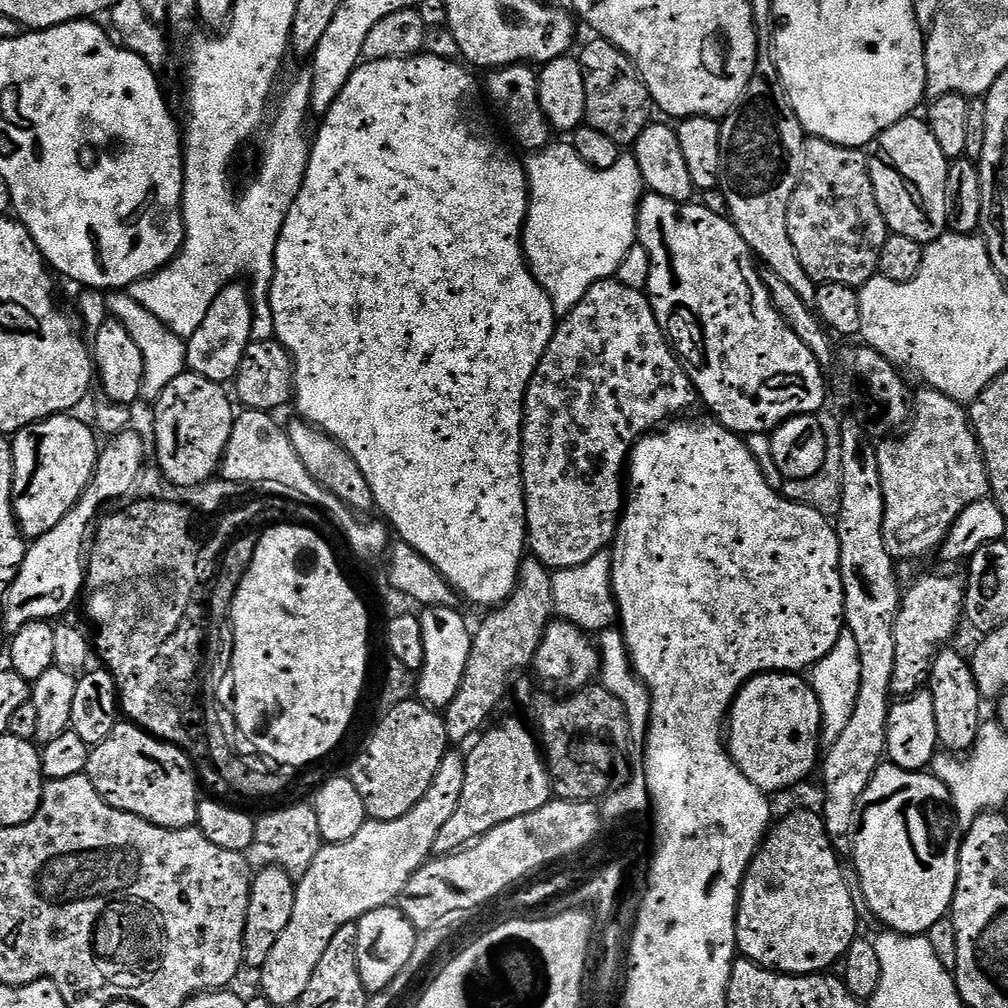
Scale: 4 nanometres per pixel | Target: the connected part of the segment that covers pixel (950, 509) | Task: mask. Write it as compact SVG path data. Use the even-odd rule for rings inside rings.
M927 386L921 387L921 392L914 396L914 407L910 412L910 419L906 425L905 436L897 435L895 438L888 438L885 444L881 443L877 447L878 454L878 474L882 478L882 498L884 499L884 521L882 522L882 534L886 538L886 550L890 550L893 561L900 560L916 560L919 556L924 556L927 552L932 552L943 545L944 540L948 537L948 532L952 528L952 523L961 516L971 504L985 499L989 495L988 491L988 471L986 470L986 462L984 455L980 449L980 443L976 437L976 432L972 428L972 419L968 416L968 408L963 403L954 398L950 398L946 394L942 394L938 390Z

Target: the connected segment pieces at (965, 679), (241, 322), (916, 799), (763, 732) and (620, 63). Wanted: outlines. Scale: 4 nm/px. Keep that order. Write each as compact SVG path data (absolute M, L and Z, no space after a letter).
M951 648L941 649L932 664L928 690L934 698L934 718L937 723L941 747L947 751L964 754L971 751L982 723L980 710L984 699L974 680L971 663Z
M243 283L228 284L214 298L210 310L206 310L206 318L202 318L202 326L187 337L186 360L187 371L202 374L202 378L210 378L210 382L227 385L235 381L238 366L242 366L242 354L246 354L248 345L252 343L252 294Z
M885 762L874 778L870 778L870 786L866 786L866 794L862 794L862 805L867 807L861 811L858 821L854 861L860 892L869 910L884 923L885 929L900 932L903 936L928 933L934 922L949 915L958 882L962 828L952 807L950 790L946 790L931 771L911 772Z
M764 672L748 680L726 721L726 747L732 760L766 793L800 784L822 760L822 710L811 683L791 672Z
M592 38L592 41L578 52L582 66L582 82L586 82L586 114L587 127L602 130L614 142L622 146L635 145L637 138L653 123L654 105L652 95L646 82L640 77L633 60L618 46L608 40Z

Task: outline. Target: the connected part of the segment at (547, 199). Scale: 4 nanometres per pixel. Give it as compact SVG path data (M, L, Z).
M553 142L548 147L540 149L539 152L529 155L527 159L528 220L524 224L524 239L522 241L524 254L528 262L528 267L536 275L536 281L544 287L546 294L552 299L552 305L554 306L557 317L563 318L568 312L574 310L574 306L578 306L578 302L582 302L582 298L586 298L590 286L594 286L600 280L610 280L615 277L622 258L626 258L626 250L630 250L630 246L637 243L636 211L639 210L641 199L646 192L644 179L638 170L638 162L636 161L635 155L621 155L620 160L614 162L614 166L610 166L610 170L594 170L590 166L586 166L586 162L582 162L582 158L578 158L578 154L572 148L571 143L568 142L564 142L564 144Z

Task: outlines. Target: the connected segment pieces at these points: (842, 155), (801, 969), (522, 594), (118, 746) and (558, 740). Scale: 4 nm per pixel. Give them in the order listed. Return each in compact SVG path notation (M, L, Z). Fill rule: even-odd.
M815 138L804 145L804 173L800 176L800 185L794 190L788 207L788 229L790 242L798 250L798 262L806 274L817 284L842 282L859 290L871 276L880 271L882 246L886 246L888 223L878 206L874 194L874 182L870 178L867 155L858 148L844 148L834 142Z
M792 812L777 823L756 849L756 857L740 885L740 905L736 911L736 947L745 960L761 964L773 972L790 976L811 976L829 971L831 964L839 965L843 956L858 937L856 904L840 869L841 857L826 834L819 815L812 812Z
M525 558L520 564L514 591L503 604L489 611L480 625L475 625L466 674L462 674L454 702L442 712L446 734L453 745L460 746L463 740L471 741L489 723L487 720L499 706L512 675L535 661L544 632L554 620L553 606L552 572L542 561Z
M117 723L116 729L89 751L86 774L90 782L94 782L94 790L98 790L100 797L110 806L157 824L160 828L193 827L202 796L196 793L196 772L187 754L175 743L167 743L149 734L143 727L132 724Z
M589 686L573 691L565 700L555 700L552 696L536 696L532 700L532 720L536 723L538 743L552 780L553 793L562 800L599 801L599 796L607 797L608 783L612 775L620 768L624 760L624 751L630 748L628 743L628 719L626 710L610 690L603 686Z

